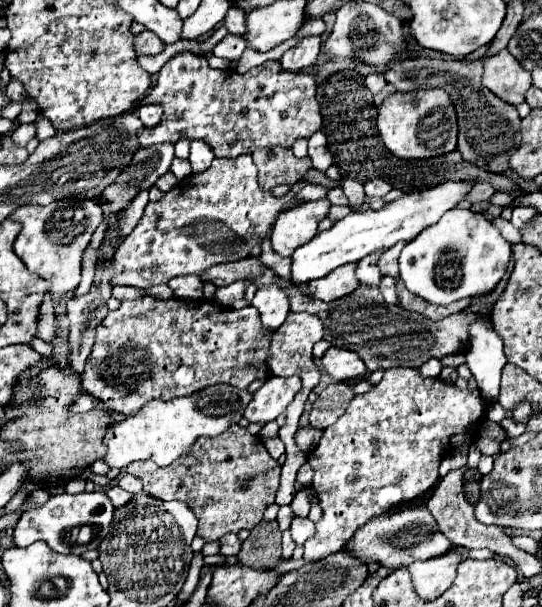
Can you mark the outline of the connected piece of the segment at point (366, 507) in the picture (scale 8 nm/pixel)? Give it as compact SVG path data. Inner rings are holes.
M392 367L384 371L382 381L368 393L356 395L346 413L330 427L322 431L320 441L308 453L308 463L314 469L312 489L320 499L324 511L316 523L316 533L304 543L304 559L318 561L342 549L342 545L364 525L370 517L392 509L396 503L410 501L422 495L438 481L438 465L448 449L454 449L466 437L474 437L472 423L484 419L488 401L480 401L478 391L460 391L454 385L446 385L438 377L420 377L418 369Z

